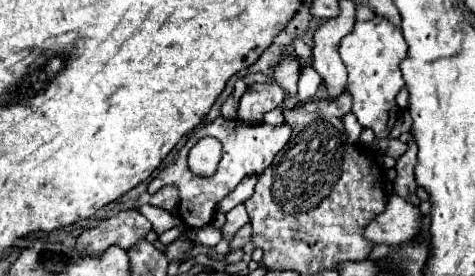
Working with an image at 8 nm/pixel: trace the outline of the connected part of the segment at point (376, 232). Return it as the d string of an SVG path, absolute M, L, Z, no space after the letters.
M394 191L388 197L388 207L380 213L364 231L368 241L372 243L386 243L386 245L400 245L404 241L412 241L424 229L424 215L416 205L404 201L404 197L396 195Z

